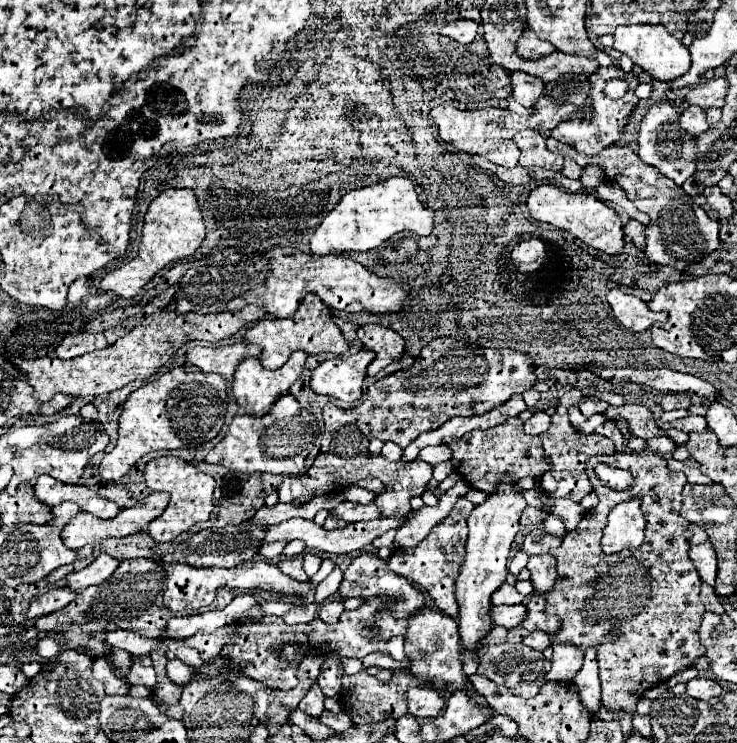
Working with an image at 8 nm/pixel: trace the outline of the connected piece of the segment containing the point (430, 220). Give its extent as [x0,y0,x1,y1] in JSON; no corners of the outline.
[309,177,435,255]

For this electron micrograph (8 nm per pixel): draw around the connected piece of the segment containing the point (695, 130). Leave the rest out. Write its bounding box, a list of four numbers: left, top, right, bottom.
[681,105,709,135]

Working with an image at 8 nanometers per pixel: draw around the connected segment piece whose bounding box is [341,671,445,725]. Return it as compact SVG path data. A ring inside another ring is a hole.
M359 671L355 675L343 675L341 679L343 683L343 699L345 699L345 711L347 715L353 719L355 725L365 725L378 723L390 717L398 719L407 713L407 689L411 687L435 687L435 689L443 689L445 681L441 679L421 679L421 677L413 677L407 671L395 671L393 677L383 683L375 677L371 677L367 671Z

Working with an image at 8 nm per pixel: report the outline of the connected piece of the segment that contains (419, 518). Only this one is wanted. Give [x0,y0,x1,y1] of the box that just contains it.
[395,479,471,549]

